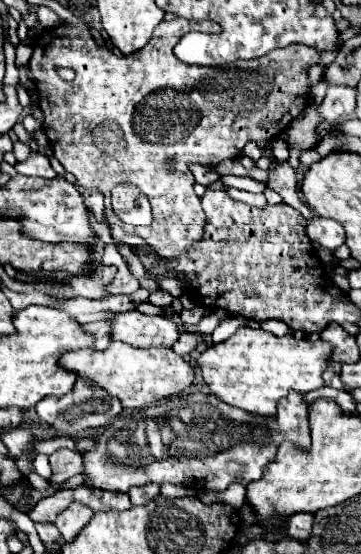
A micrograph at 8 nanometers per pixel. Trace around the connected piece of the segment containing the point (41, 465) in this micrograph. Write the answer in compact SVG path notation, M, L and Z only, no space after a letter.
M37 454L37 458L34 459L33 465L35 472L39 474L39 476L46 480L50 480L51 466L49 466L49 458L47 458L45 454Z

